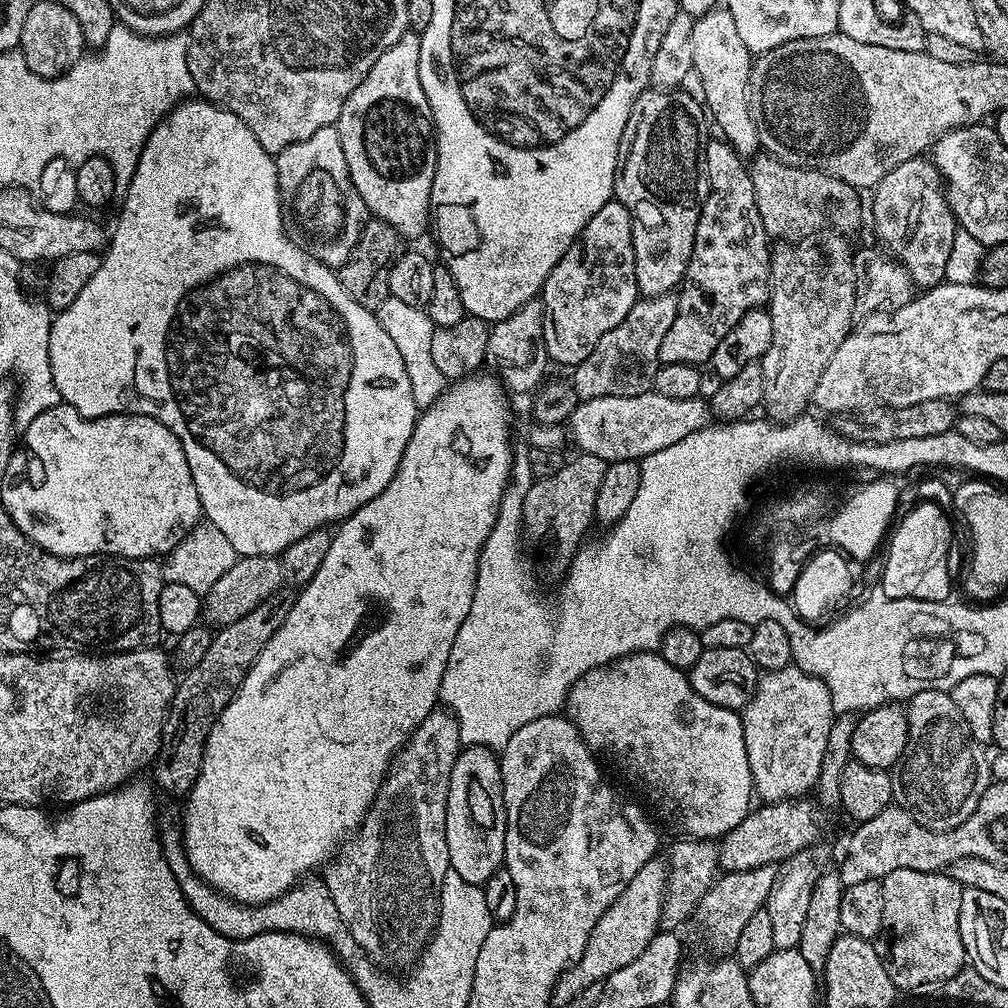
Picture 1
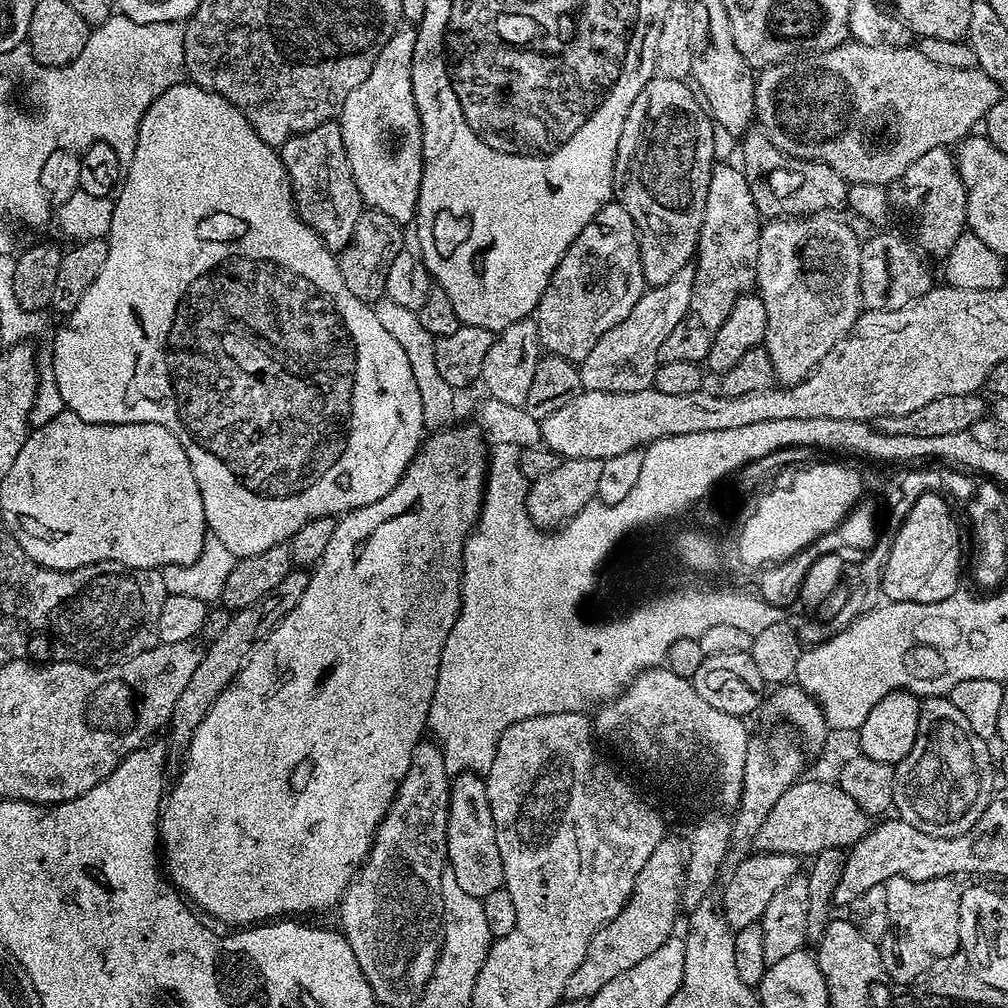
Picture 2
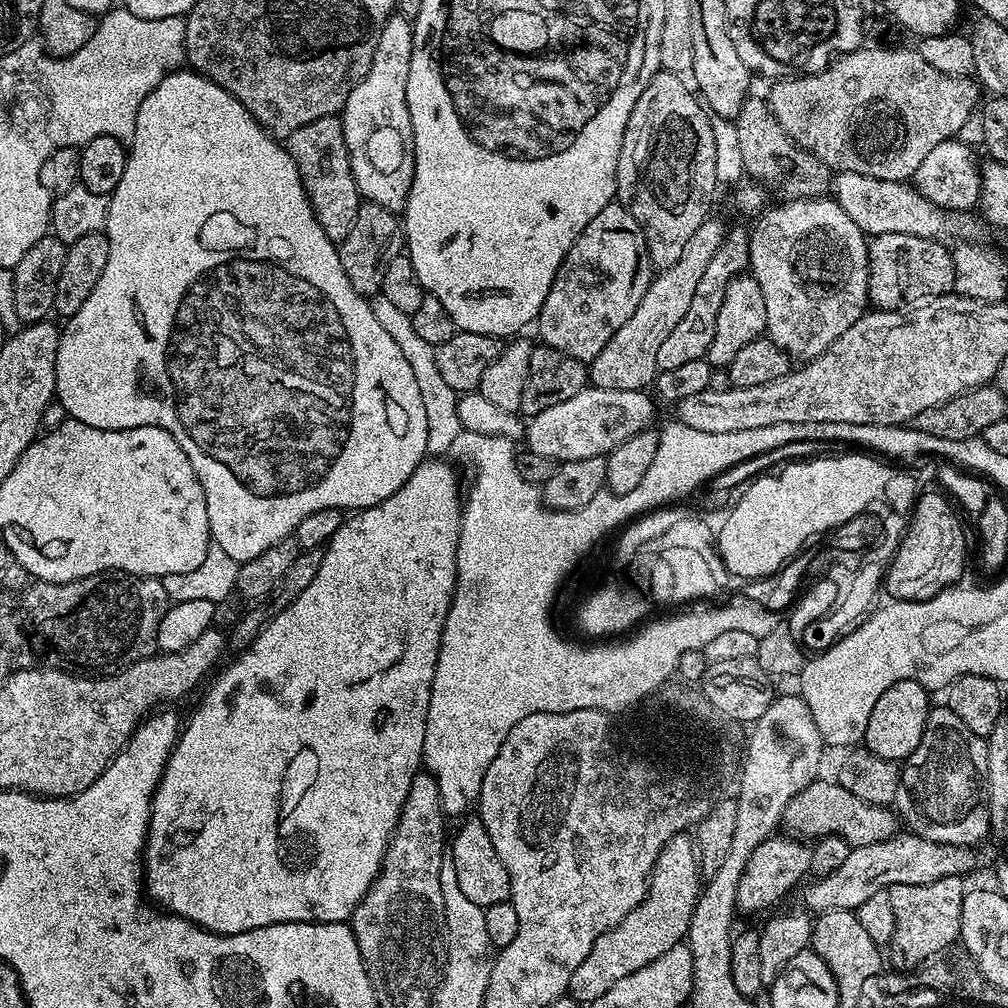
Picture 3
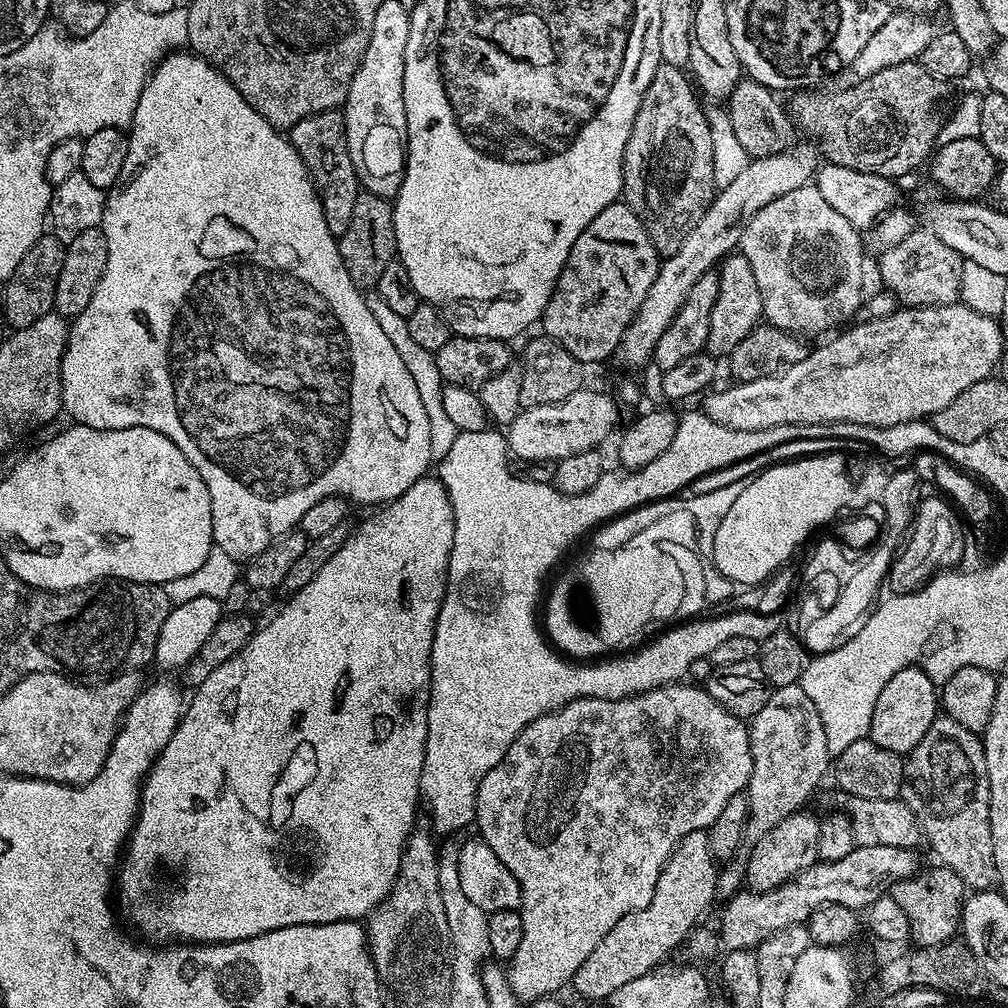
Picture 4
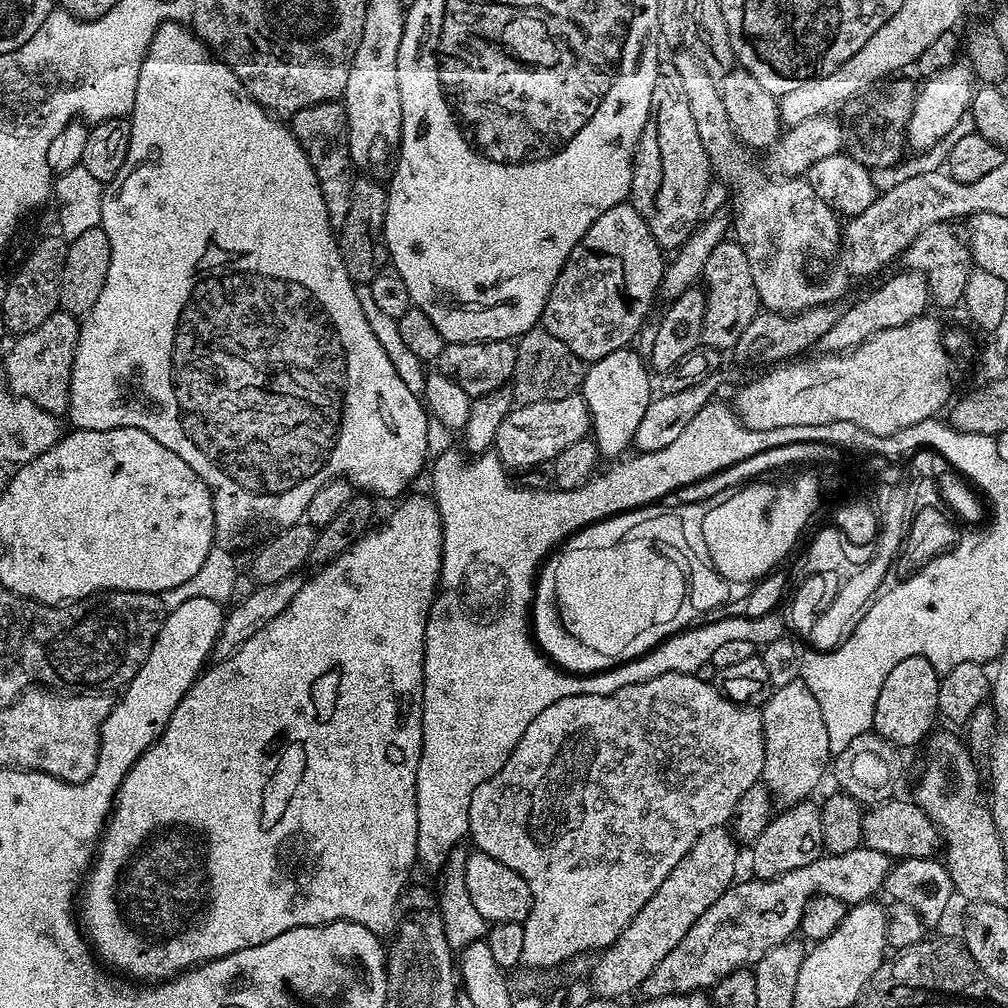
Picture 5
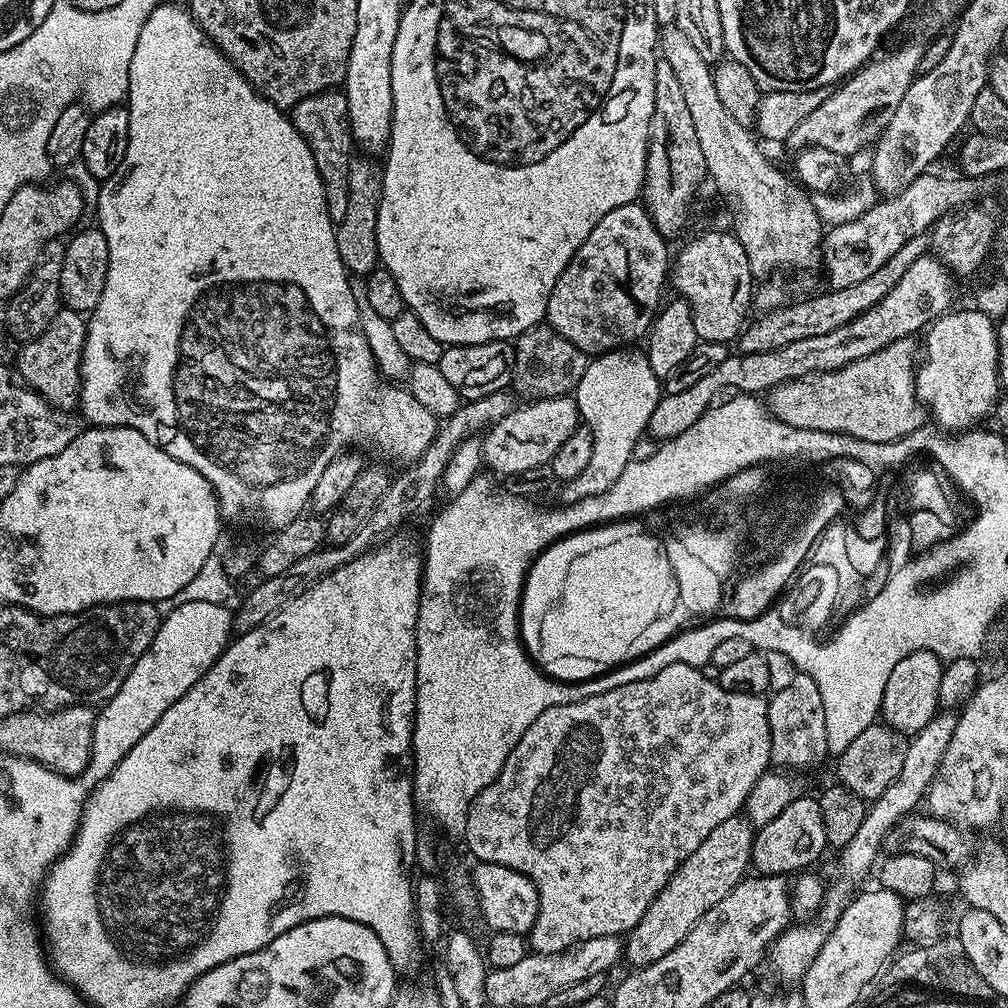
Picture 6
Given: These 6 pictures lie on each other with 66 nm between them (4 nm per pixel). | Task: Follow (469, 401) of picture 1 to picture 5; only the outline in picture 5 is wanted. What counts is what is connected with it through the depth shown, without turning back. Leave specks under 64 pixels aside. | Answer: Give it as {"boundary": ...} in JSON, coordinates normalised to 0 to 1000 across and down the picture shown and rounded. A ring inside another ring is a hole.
{"boundary":[[[424,491],[408,492],[401,494],[406,496],[398,495],[385,516],[366,524],[346,548],[334,556],[326,556],[314,566],[317,567],[314,571],[307,570],[300,585],[292,589],[292,597],[288,597],[276,613],[264,617],[248,637],[228,649],[228,653],[211,658],[199,667],[198,674],[169,708],[163,727],[125,768],[81,877],[81,921],[94,947],[108,961],[116,960],[132,968],[127,970],[135,974],[167,974],[195,956],[268,935],[268,931],[276,931],[276,927],[284,927],[284,923],[326,917],[332,913],[358,917],[378,931],[392,926],[395,920],[393,900],[396,897],[398,900],[399,890],[407,877],[405,868],[409,865],[409,857],[414,856],[413,773],[419,748],[421,630],[429,596],[437,582],[440,525],[432,495]]]}

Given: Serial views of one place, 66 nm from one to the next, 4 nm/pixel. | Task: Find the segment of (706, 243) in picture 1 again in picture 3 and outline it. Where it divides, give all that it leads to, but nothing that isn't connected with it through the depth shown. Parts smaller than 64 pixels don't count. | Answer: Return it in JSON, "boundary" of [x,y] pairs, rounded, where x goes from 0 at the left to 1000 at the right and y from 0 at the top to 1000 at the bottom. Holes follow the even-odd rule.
{"boundary":[[[734,226],[721,227],[716,244],[712,244],[712,252],[704,256],[692,285],[688,287],[688,296],[681,307],[681,313],[673,318],[673,323],[665,327],[661,339],[653,346],[653,366],[665,367],[680,359],[697,357],[704,347],[704,339],[708,339],[708,323],[712,320],[712,308],[716,298],[720,296],[720,286],[729,274],[735,273],[742,266],[742,235],[743,231]]]}

